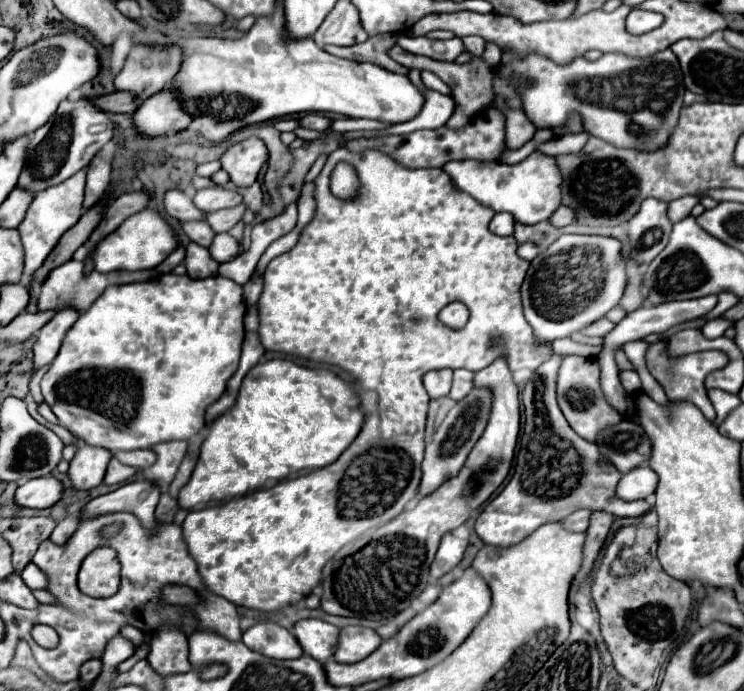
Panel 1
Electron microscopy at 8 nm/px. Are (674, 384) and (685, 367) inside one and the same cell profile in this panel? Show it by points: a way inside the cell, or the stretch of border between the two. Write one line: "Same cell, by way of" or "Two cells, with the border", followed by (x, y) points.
Same cell, by way of (677, 374)

